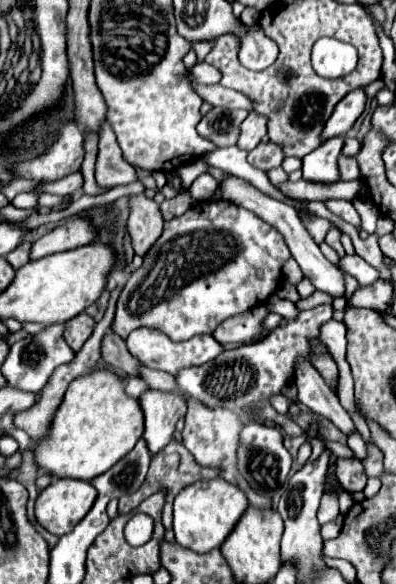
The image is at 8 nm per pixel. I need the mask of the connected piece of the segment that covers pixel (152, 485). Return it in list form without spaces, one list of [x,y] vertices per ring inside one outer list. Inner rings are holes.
[[[173,440],[171,444],[165,446],[165,450],[161,450],[161,454],[157,454],[157,456],[151,458],[151,466],[149,466],[149,474],[147,474],[147,478],[145,478],[145,484],[143,484],[137,492],[125,494],[125,496],[119,498],[119,514],[127,514],[127,512],[135,510],[135,508],[137,508],[145,498],[149,498],[151,494],[155,494],[155,492],[159,492],[159,490],[165,490],[165,492],[167,492],[167,498],[165,498],[165,506],[163,506],[163,526],[165,526],[165,528],[171,528],[171,520],[173,520],[173,498],[175,498],[185,486],[189,486],[189,484],[193,484],[193,482],[197,482],[197,480],[211,480],[211,478],[217,478],[217,476],[219,476],[217,470],[199,466],[199,464],[193,460],[193,456],[187,452],[187,448],[185,448],[181,442],[175,442],[175,440]],[[167,454],[177,454],[177,456],[179,456],[179,460],[177,460],[175,466],[169,466],[169,464],[165,462],[165,456],[167,456]]]

